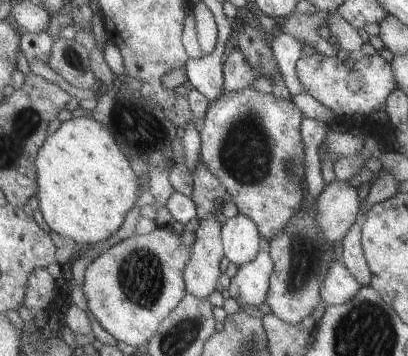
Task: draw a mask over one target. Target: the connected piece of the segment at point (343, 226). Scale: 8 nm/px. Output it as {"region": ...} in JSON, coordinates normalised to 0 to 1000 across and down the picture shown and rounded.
{"region":[[[821,506],[792,528],[787,551],[777,556],[777,618],[792,640],[792,674],[806,680],[841,680],[860,640],[885,624],[885,551],[875,522],[855,511]]]}

